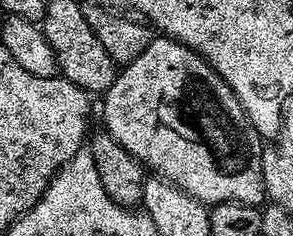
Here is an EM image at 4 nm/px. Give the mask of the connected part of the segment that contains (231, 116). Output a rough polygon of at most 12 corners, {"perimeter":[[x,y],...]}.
{"perimeter":[[162,35],[102,128],[210,207],[262,206],[264,138],[200,53]]}

